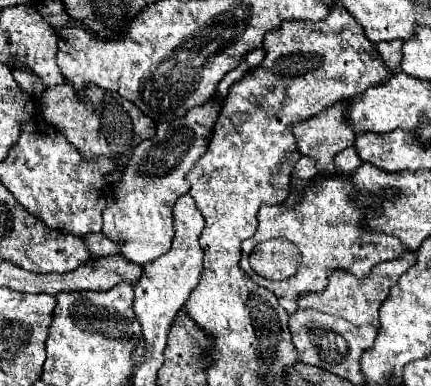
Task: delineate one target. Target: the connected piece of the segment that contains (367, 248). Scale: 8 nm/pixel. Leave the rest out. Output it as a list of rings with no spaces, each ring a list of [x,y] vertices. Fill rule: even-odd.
[[[320,175],[308,183],[296,205],[266,205],[260,207],[258,213],[258,231],[252,239],[242,243],[242,259],[240,259],[240,267],[248,273],[248,277],[270,289],[278,303],[288,311],[294,313],[298,309],[298,297],[304,293],[312,293],[312,291],[324,291],[324,287],[328,287],[328,277],[332,271],[346,271],[358,279],[370,275],[370,269],[376,263],[382,261],[390,261],[390,259],[398,259],[402,253],[410,251],[406,249],[406,245],[396,239],[396,237],[388,237],[384,233],[376,233],[370,231],[366,225],[366,209],[362,207],[362,203],[358,201],[360,193],[354,187],[352,179],[348,177],[324,177],[320,179]],[[268,239],[288,239],[292,243],[296,243],[296,247],[300,249],[300,267],[296,271],[296,275],[292,275],[290,279],[284,281],[268,281],[260,275],[256,275],[250,267],[248,267],[248,255],[252,253],[252,249],[258,243],[264,243]]]

